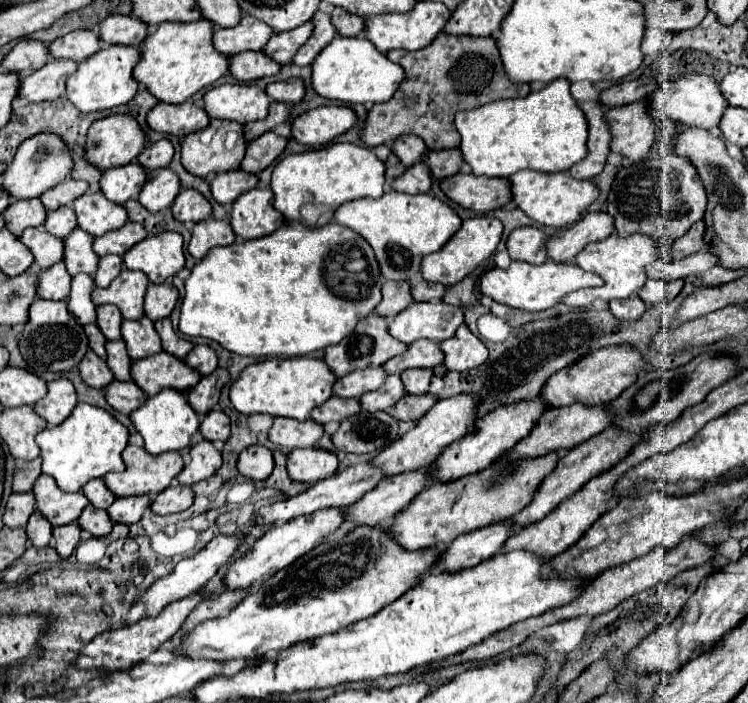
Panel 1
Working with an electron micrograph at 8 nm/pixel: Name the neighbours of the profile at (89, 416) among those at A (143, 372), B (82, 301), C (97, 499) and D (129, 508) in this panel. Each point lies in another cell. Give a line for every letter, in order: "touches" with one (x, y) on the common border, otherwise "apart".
A: apart
B: apart
C: touches (89, 481)
D: apart

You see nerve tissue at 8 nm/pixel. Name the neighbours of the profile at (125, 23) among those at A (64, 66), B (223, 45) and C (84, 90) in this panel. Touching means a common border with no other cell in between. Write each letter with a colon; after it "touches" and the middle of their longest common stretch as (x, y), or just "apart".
A: apart
B: apart
C: touches (120, 44)

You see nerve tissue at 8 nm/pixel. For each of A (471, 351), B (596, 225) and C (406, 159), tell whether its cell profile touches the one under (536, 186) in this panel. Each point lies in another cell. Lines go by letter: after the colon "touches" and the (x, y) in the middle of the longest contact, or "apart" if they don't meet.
A: apart
B: touches (574, 222)
C: apart

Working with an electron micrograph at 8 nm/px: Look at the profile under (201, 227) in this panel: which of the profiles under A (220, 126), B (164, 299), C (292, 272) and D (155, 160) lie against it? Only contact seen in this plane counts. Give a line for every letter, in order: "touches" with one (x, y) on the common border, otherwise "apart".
A: apart
B: apart
C: touches (216, 246)
D: apart

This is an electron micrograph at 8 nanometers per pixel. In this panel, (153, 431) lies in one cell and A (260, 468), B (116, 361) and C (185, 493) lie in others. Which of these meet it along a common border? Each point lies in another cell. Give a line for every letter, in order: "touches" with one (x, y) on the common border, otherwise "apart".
A: apart
B: apart
C: apart

